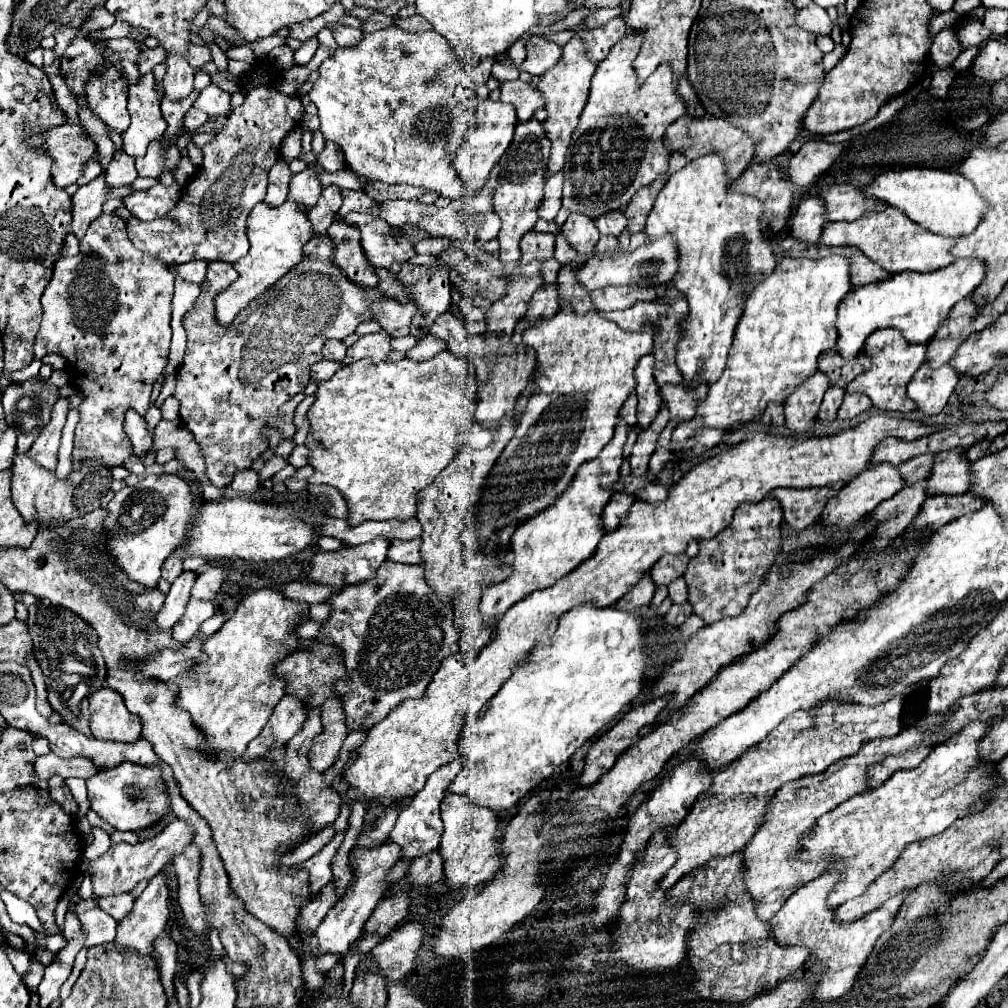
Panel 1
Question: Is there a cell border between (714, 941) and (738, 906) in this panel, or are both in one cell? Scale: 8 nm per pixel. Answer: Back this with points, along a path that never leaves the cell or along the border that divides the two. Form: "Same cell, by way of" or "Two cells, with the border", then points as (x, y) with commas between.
Same cell, by way of (734, 925)

